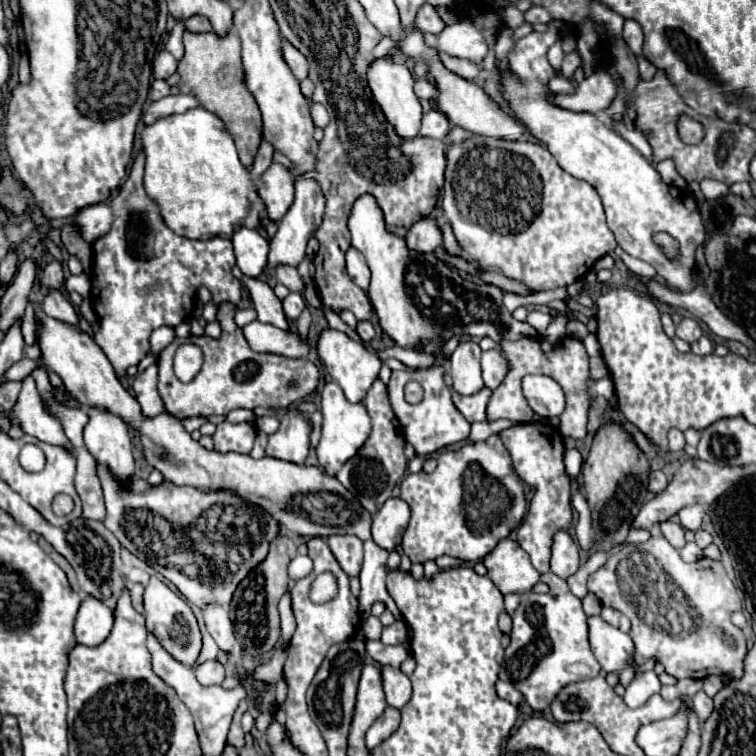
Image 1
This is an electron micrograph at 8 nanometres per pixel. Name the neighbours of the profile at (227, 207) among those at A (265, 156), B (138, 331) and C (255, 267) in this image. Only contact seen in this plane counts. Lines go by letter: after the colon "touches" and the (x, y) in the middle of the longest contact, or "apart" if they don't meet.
A: touches (250, 175)
B: touches (161, 215)
C: touches (243, 226)

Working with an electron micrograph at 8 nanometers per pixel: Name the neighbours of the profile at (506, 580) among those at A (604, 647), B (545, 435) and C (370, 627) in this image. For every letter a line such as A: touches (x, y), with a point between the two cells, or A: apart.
A: apart
B: touches (529, 557)
C: apart

